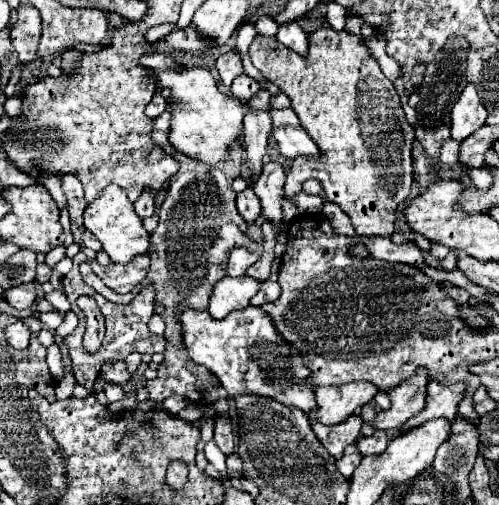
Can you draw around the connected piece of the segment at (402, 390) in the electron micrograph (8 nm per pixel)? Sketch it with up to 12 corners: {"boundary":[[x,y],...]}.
{"boundary":[[419,370],[389,392],[391,408],[373,426],[399,430],[423,410],[427,374]]}

